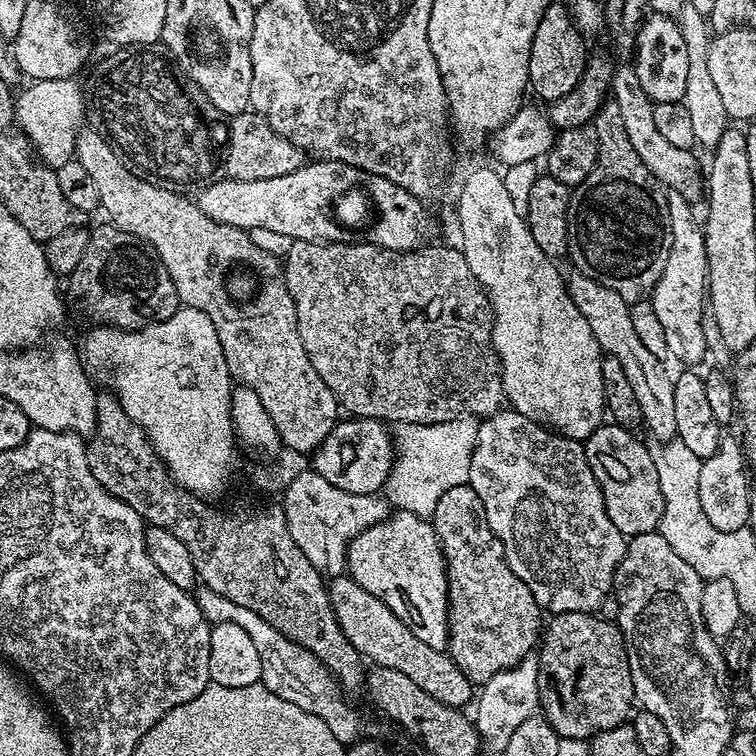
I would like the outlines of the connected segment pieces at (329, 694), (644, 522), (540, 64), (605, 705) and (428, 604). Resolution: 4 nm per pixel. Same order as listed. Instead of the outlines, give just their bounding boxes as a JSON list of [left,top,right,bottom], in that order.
[[194,586,364,746],[583,422,664,538],[531,2,590,105],[538,612,636,742],[347,511,448,650]]

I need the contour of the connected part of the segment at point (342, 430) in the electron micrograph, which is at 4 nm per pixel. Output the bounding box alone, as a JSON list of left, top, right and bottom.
[311,419,393,495]

